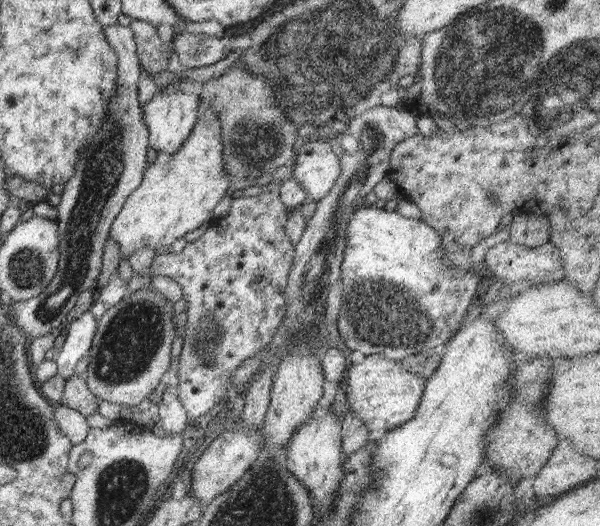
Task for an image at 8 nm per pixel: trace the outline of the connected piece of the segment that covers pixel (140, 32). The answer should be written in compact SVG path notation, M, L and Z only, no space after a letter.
M132 19L129 26L134 32L137 56L143 70L147 74L159 74L159 71L166 70L173 51L171 45L157 35L156 26L135 19Z

